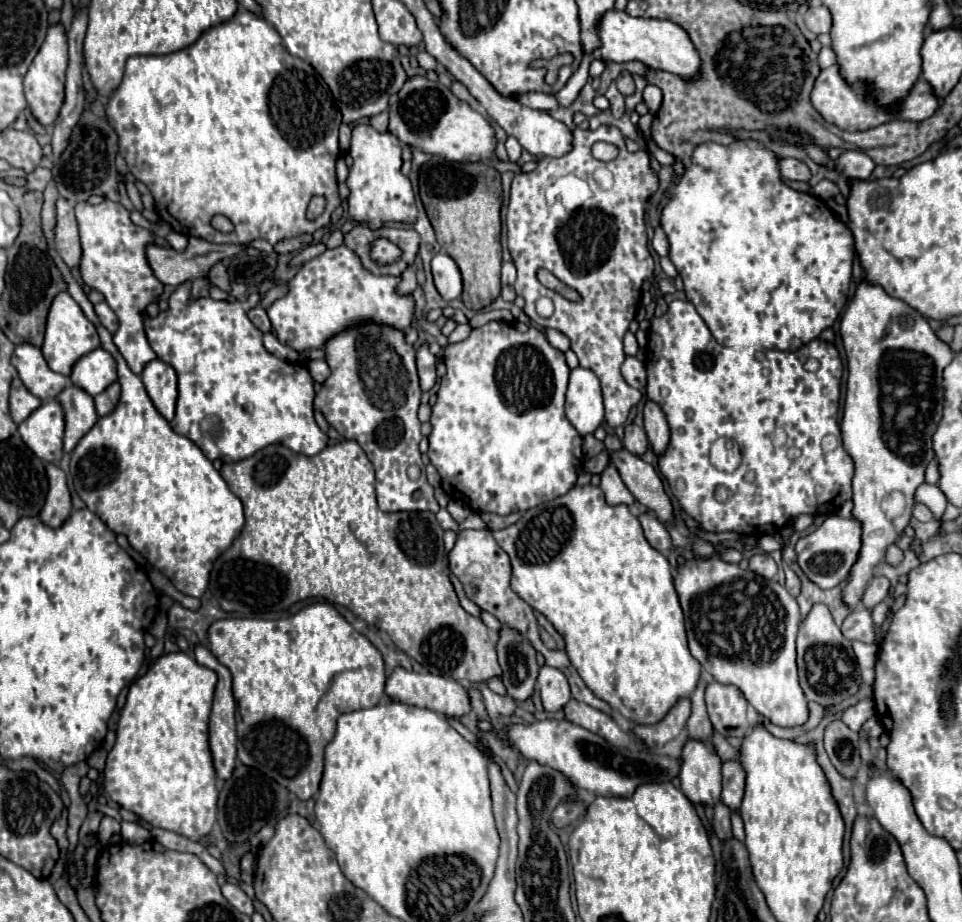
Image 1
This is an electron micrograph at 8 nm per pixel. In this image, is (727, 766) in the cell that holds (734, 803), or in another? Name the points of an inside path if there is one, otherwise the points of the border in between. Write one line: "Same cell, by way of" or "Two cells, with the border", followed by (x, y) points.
Same cell, by way of (735, 798), (738, 776)

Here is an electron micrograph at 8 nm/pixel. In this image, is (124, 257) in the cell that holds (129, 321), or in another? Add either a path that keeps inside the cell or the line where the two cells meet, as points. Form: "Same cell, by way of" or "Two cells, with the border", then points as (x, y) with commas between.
Same cell, by way of (120, 273)

